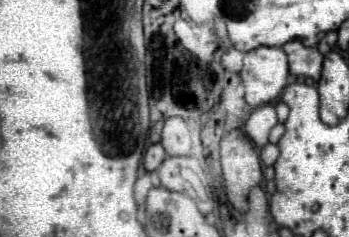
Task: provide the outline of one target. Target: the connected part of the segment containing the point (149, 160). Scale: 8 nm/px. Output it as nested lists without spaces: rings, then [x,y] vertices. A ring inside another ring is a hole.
[[[160,144],[148,146],[148,150],[146,150],[146,154],[144,154],[144,168],[146,168],[148,172],[158,170],[158,166],[164,162],[164,156],[166,156],[166,152],[164,152],[164,148],[162,148]]]

